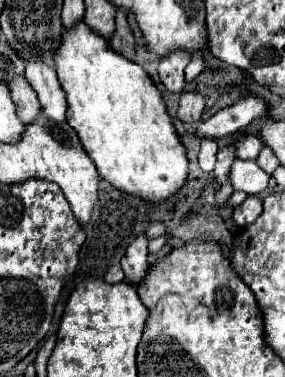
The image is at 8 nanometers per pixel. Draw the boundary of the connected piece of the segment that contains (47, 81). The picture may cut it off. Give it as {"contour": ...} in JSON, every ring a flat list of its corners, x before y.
{"contour":[[28,63,26,79,38,93,44,115,58,125,66,123,66,95,58,83,56,71,46,63]]}

